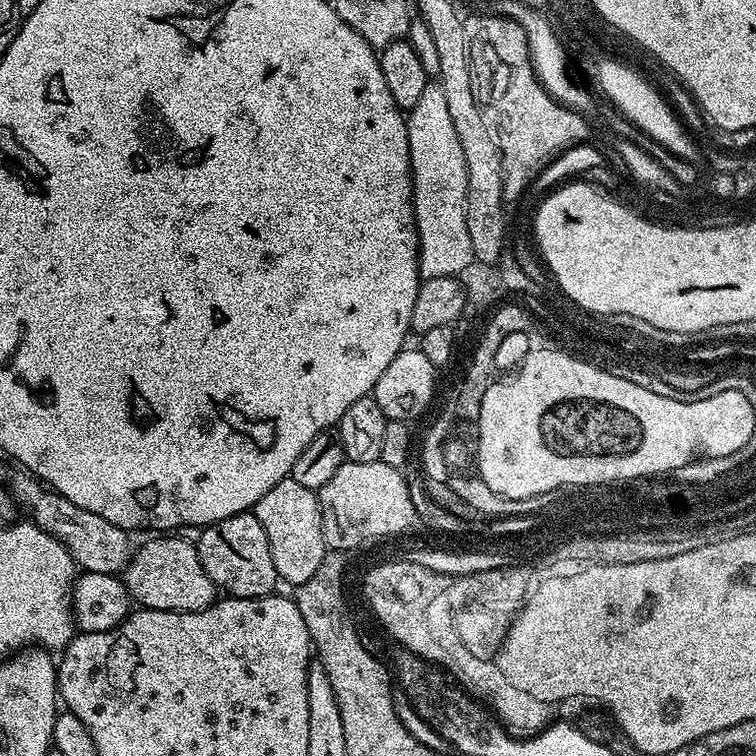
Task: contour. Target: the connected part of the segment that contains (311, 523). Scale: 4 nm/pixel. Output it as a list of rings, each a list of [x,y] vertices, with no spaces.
[[[289,478],[270,486],[270,490],[262,494],[254,511],[258,522],[262,522],[262,530],[266,530],[266,542],[270,542],[270,558],[274,558],[277,577],[291,586],[306,582],[313,576],[314,570],[322,566],[326,551],[319,495]]]

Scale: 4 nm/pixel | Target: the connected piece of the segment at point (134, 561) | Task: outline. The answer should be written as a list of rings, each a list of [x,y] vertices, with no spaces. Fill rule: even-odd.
[[[156,534],[153,540],[148,540],[144,545],[133,551],[132,558],[124,567],[122,579],[129,597],[137,600],[140,608],[153,608],[154,610],[166,610],[167,612],[197,612],[206,610],[218,599],[216,583],[206,574],[206,570],[200,561],[200,555],[196,552],[195,543],[190,539],[183,540],[180,534]]]

